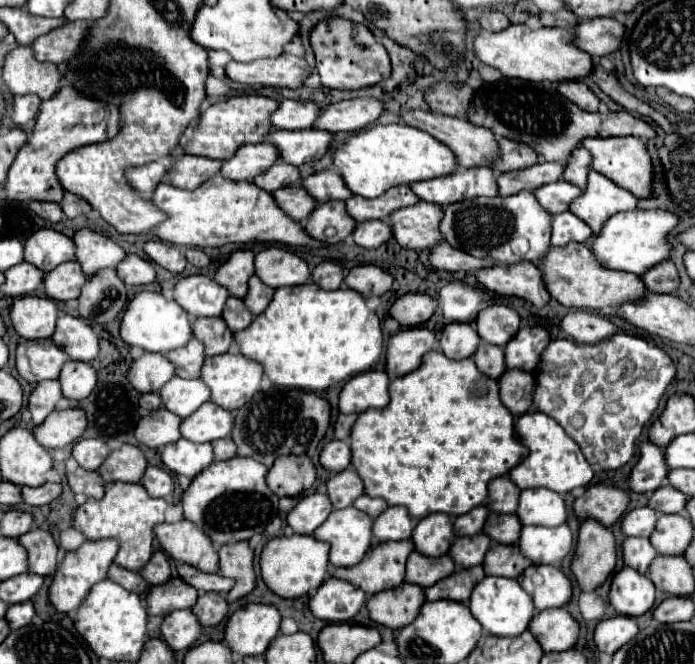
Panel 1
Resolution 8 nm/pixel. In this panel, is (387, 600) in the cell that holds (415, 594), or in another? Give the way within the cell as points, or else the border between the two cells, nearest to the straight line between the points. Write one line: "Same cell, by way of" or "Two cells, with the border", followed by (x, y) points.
Same cell, by way of (401, 596), (394, 603)

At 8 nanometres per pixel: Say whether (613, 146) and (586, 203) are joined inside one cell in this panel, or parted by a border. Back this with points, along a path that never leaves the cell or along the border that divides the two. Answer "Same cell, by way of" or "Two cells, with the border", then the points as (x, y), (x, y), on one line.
Two cells, with the border (593, 170), (605, 175), (618, 187), (627, 189), (639, 198)

